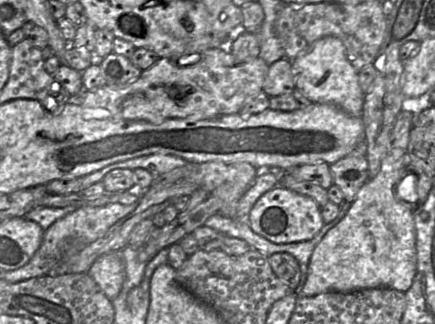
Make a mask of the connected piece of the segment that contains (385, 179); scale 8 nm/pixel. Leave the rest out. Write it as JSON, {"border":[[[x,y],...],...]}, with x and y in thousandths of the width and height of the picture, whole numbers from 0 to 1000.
{"border":[[[908,463],[880,488],[871,534],[830,577],[795,667],[752,716],[720,775],[708,855],[685,914],[876,886],[933,904],[945,889],[959,830],[949,630],[915,608],[915,574],[922,593],[922,559],[940,509],[936,466]]]}

